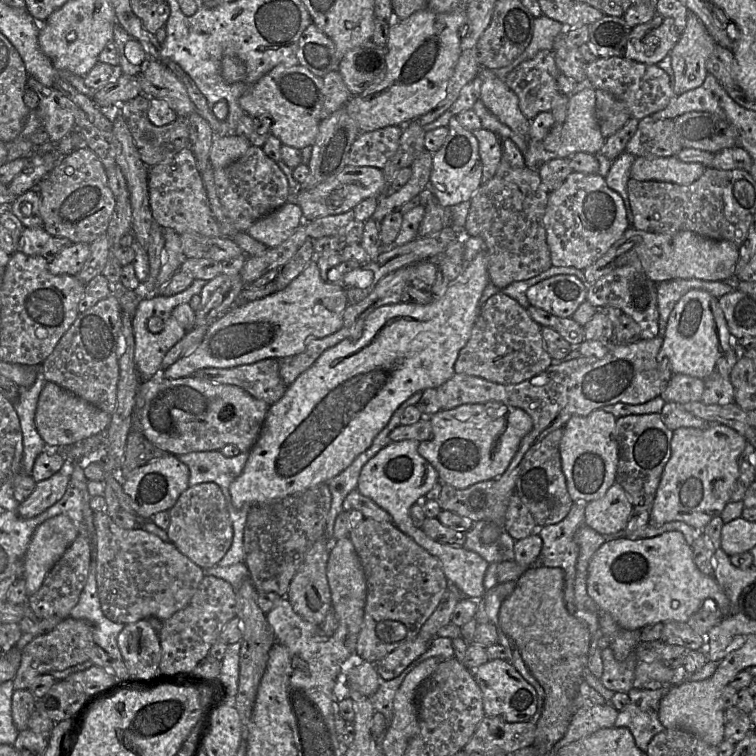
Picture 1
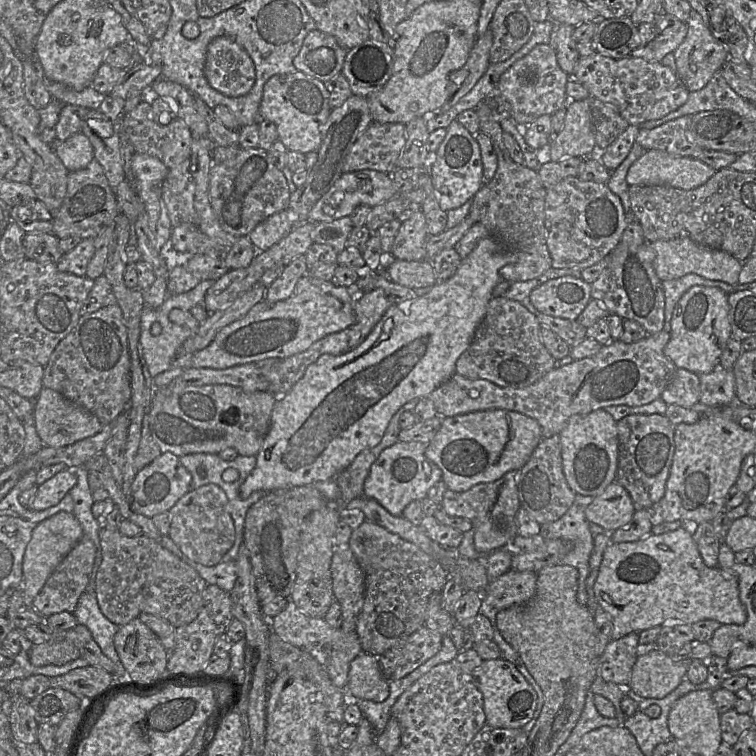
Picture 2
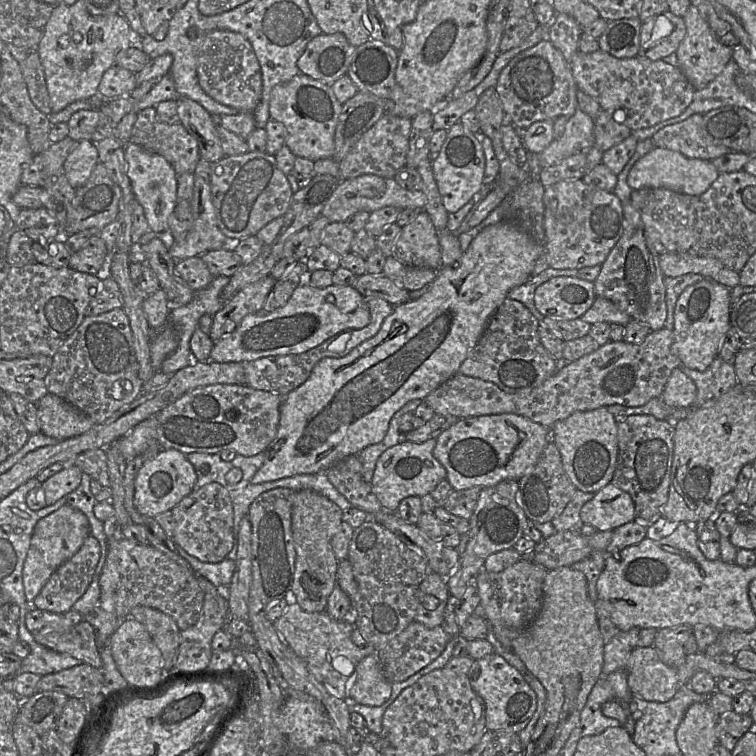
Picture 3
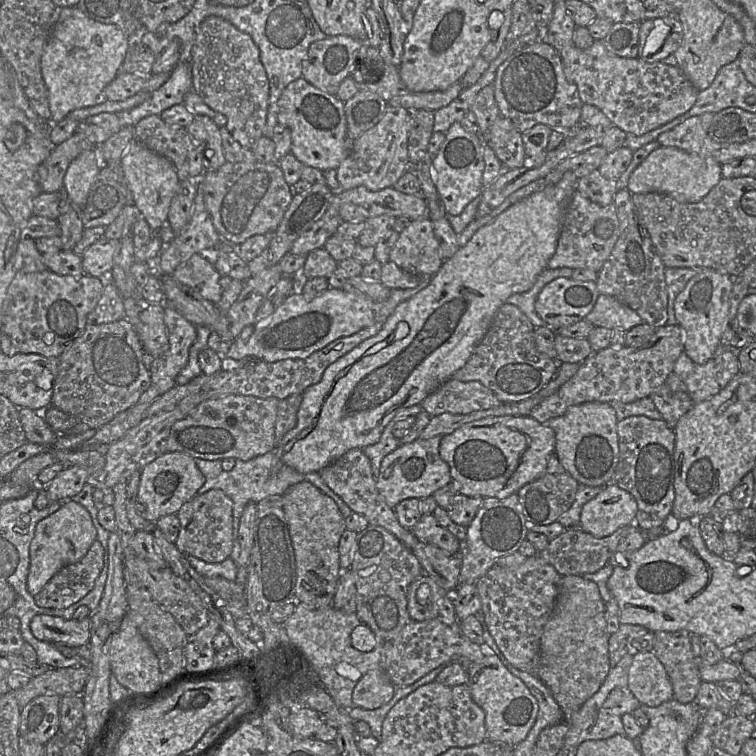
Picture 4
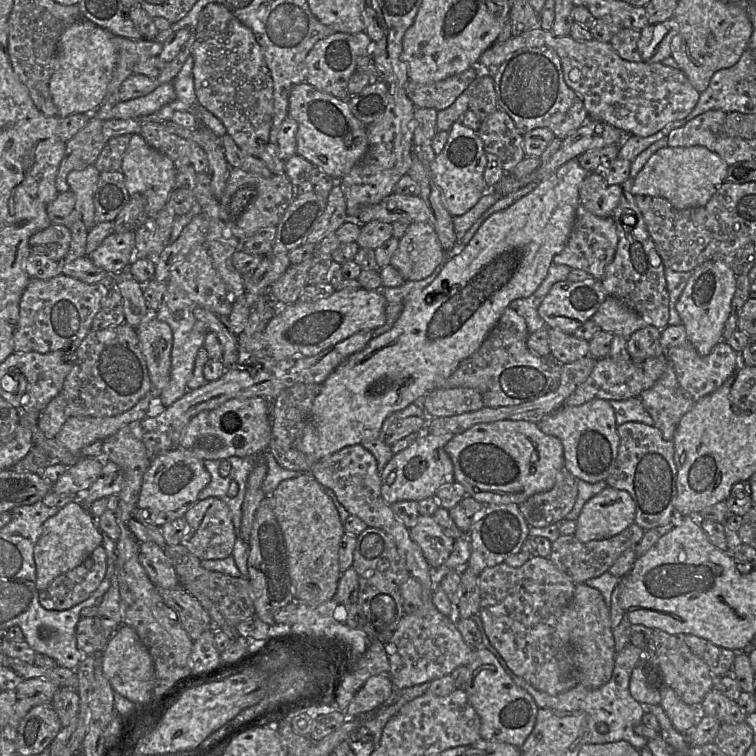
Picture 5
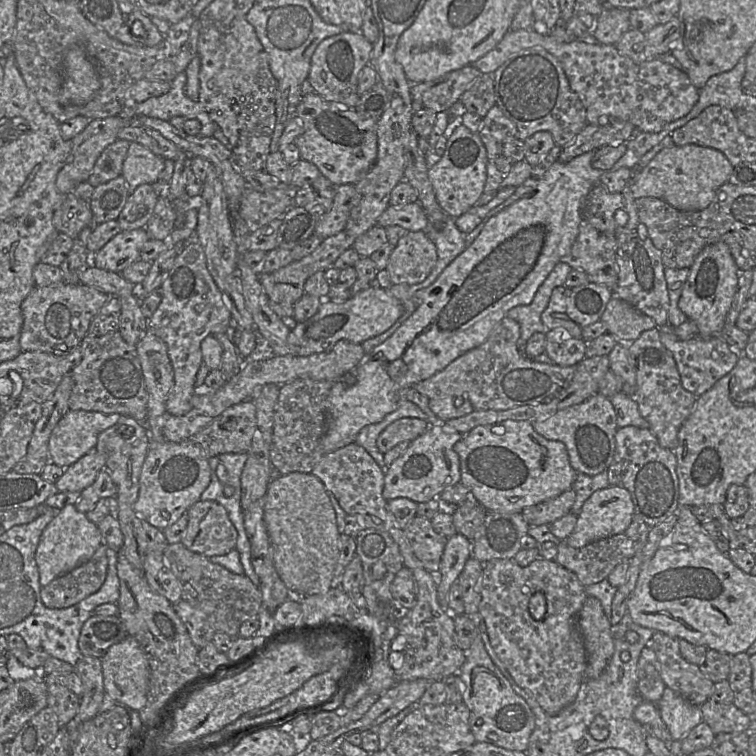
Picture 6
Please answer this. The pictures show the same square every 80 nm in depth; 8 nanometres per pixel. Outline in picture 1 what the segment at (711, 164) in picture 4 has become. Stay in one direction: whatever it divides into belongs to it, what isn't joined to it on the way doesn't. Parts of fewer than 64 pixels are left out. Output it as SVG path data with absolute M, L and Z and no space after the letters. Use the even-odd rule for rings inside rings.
M659 156L636 157L630 170L630 178L638 181L661 181L689 185L699 179L706 166L701 163L686 163L677 158Z

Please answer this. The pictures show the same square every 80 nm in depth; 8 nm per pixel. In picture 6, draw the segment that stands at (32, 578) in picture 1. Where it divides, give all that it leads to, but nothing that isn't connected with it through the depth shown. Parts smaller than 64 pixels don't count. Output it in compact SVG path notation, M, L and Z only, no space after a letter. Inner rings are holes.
M75 505L65 506L44 529L35 553L41 587L87 563L102 543L97 524L88 520Z

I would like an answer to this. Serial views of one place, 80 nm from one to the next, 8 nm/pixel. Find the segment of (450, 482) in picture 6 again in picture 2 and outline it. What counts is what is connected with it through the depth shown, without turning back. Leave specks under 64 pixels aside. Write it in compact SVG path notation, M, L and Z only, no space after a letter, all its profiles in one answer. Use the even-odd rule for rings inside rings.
M398 441L385 448L371 465L363 485L363 496L376 500L390 514L402 516L404 508L414 500L427 498L428 490L442 480L441 469L425 456L427 444Z

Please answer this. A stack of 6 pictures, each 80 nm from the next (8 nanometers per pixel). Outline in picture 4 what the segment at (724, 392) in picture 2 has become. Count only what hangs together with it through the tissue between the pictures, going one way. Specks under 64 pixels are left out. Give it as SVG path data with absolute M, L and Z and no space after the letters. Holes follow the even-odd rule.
M719 345L705 364L696 364L682 352L673 372L684 382L694 404L701 403L724 389L740 373L737 352Z

